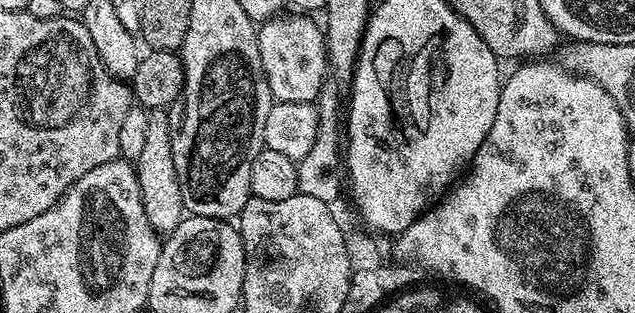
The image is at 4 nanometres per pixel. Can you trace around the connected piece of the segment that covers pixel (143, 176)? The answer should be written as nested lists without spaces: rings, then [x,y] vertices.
[[[163,109],[148,110],[149,126],[147,140],[141,157],[133,161],[137,181],[141,185],[141,201],[145,207],[145,217],[149,217],[149,225],[160,233],[170,233],[185,218],[185,208],[181,197],[181,185],[177,177],[177,169],[173,165],[173,130],[172,120],[167,120],[168,112]]]

